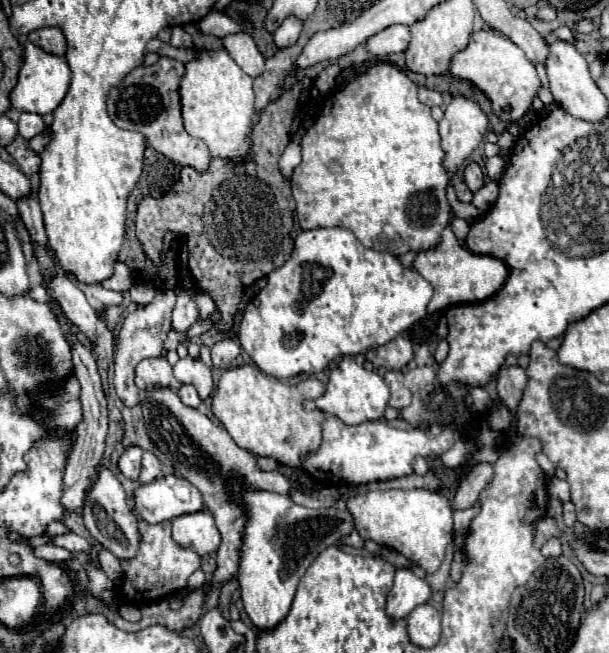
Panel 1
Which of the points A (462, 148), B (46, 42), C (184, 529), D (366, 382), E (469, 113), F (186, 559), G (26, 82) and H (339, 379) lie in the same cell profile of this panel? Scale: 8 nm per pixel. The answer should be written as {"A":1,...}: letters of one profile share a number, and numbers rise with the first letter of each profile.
{"A":1,"B":2,"C":3,"D":4,"E":1,"F":5,"G":6,"H":4}

